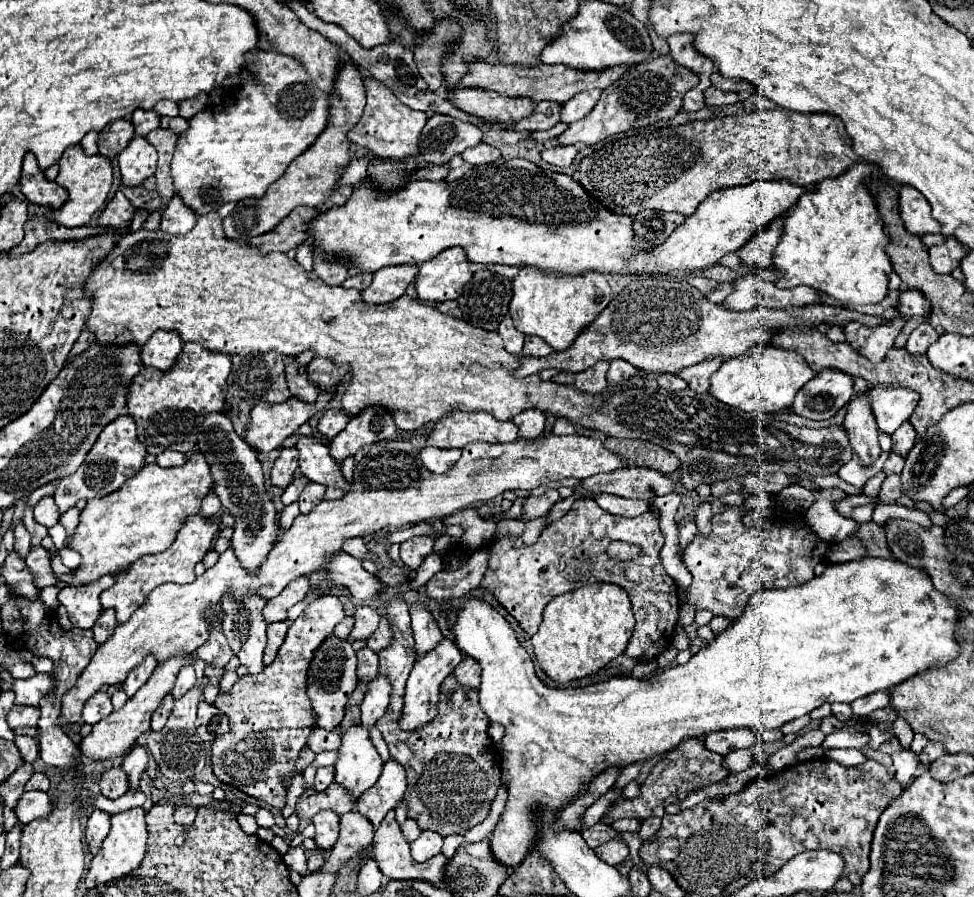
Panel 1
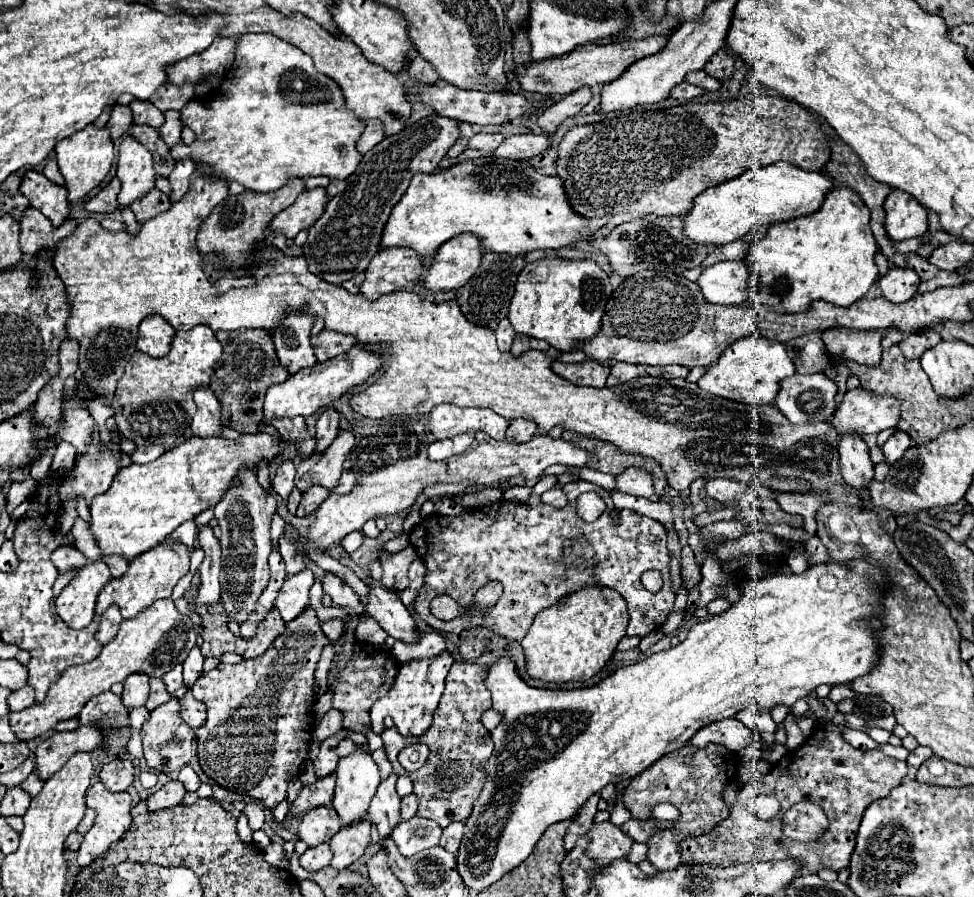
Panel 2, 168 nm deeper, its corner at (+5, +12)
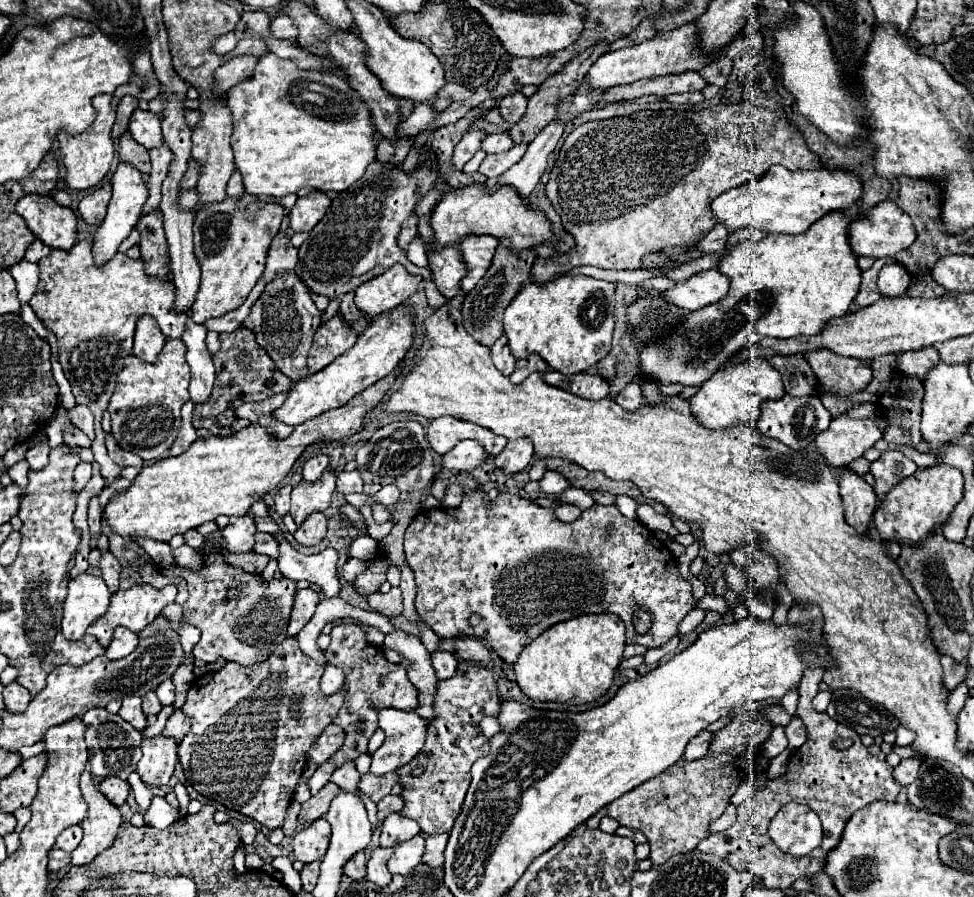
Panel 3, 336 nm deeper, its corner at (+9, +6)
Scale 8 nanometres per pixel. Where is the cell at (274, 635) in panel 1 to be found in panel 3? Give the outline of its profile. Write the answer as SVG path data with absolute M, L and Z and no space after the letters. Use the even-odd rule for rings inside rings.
M220 530L208 534L200 550L204 552L204 564L198 572L184 566L158 568L158 572L164 576L180 576L188 582L190 598L182 606L184 620L202 632L200 642L192 650L194 658L200 664L210 664L216 658L224 658L242 666L266 660L288 636L286 628L294 596L298 592L296 582L288 578L274 578L266 582L258 574L230 566L222 554L226 548ZM236 584L242 586L240 596L236 596Z

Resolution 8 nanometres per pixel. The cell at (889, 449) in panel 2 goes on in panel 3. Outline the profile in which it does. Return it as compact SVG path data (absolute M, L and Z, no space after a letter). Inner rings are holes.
M882 452L882 458L870 466L870 474L876 478L874 492L878 500L882 500L890 488L894 488L900 480L912 476L916 470L918 466L902 452Z

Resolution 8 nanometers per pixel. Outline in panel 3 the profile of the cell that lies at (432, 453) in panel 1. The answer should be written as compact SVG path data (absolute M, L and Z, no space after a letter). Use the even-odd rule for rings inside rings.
M464 440L442 456L442 466L452 472L466 472L480 466L490 454L476 440Z

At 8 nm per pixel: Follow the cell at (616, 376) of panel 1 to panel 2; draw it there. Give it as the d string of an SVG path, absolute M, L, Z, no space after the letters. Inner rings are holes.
M616 362L610 370L610 376L606 380L606 386L616 386L620 382L628 382L632 378L638 376L638 366L636 364L628 364L628 362Z

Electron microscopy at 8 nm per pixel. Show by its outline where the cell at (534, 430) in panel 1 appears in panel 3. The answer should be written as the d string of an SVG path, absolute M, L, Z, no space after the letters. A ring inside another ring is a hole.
M512 440L508 442L508 446L494 458L494 464L498 470L502 470L506 476L516 476L522 470L528 468L530 460L534 454L534 446L530 440Z

